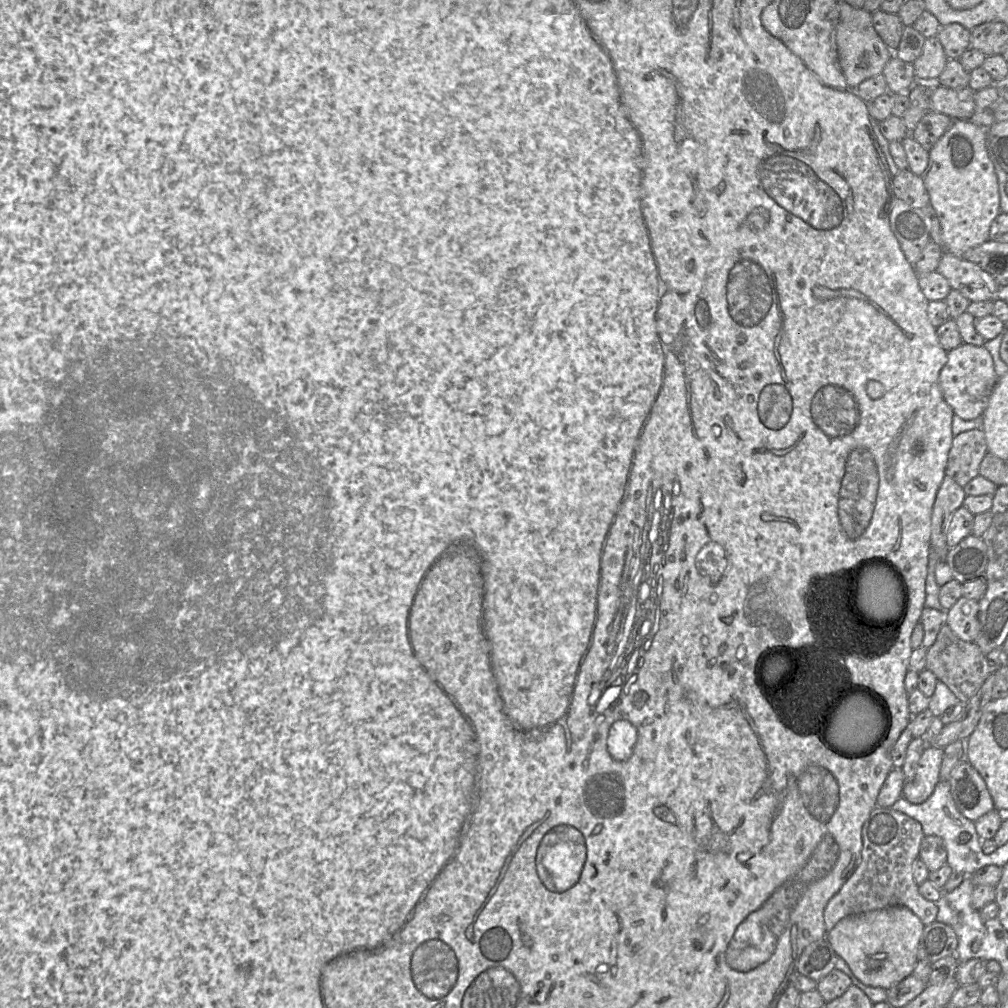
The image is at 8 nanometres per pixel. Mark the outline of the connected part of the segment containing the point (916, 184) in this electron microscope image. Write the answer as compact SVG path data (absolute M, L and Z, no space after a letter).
M910 169L900 170L893 178L894 195L914 208L924 208L930 203L923 177L915 175Z

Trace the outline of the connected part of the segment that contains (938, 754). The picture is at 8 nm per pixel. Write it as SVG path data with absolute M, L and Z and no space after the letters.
M926 745L917 763L914 777L904 783L902 797L913 804L923 803L940 780L943 748Z

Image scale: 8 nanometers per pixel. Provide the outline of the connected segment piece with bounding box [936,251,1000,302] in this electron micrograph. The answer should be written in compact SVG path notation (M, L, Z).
M944 251L936 271L942 274L952 289L959 291L970 302L994 301L999 285L977 264Z

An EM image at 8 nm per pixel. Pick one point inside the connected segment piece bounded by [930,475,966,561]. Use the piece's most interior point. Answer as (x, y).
(950, 496)

